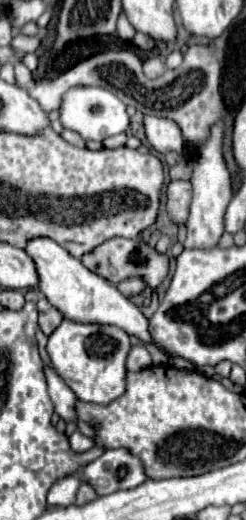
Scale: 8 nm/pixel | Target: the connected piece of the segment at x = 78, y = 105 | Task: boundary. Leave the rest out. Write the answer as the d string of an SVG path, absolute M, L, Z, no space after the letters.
M76 86L64 94L60 104L60 122L64 128L78 132L86 142L104 142L108 136L116 136L126 132L130 126L130 118L126 114L126 104L112 92L104 88L84 88Z

